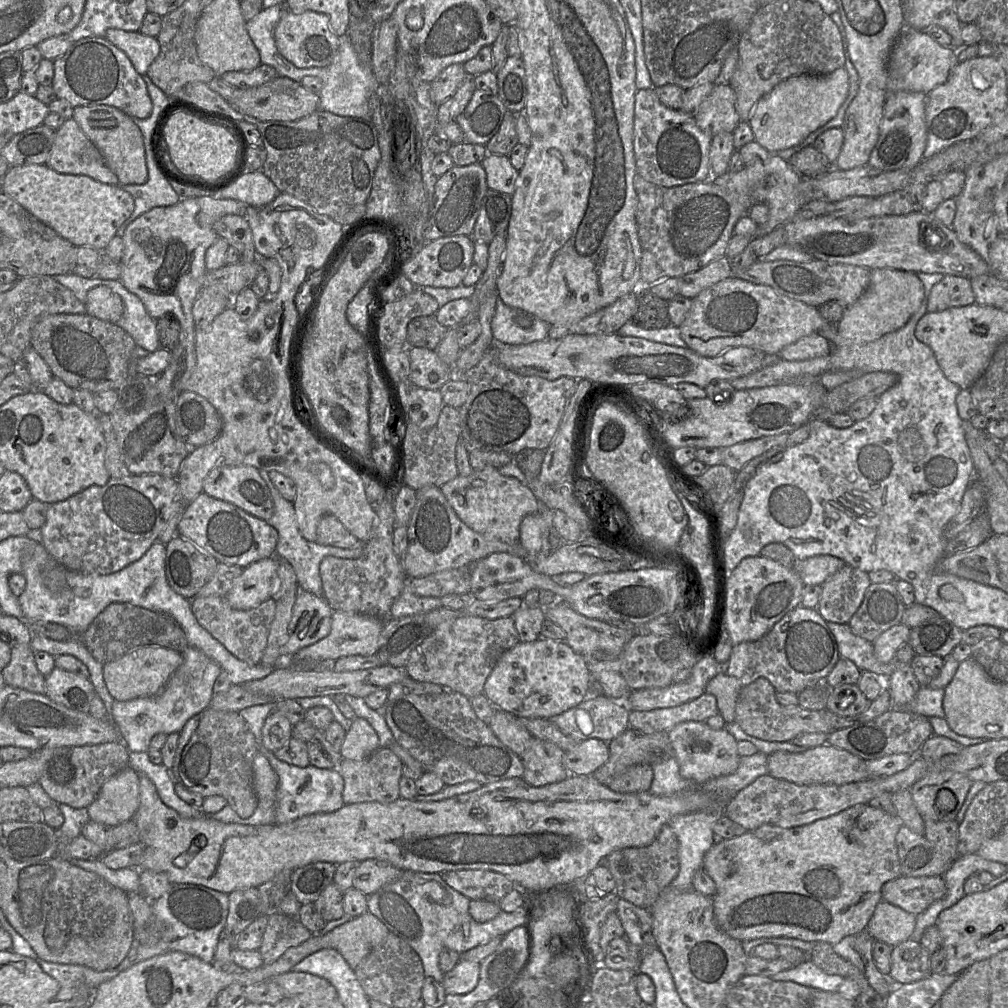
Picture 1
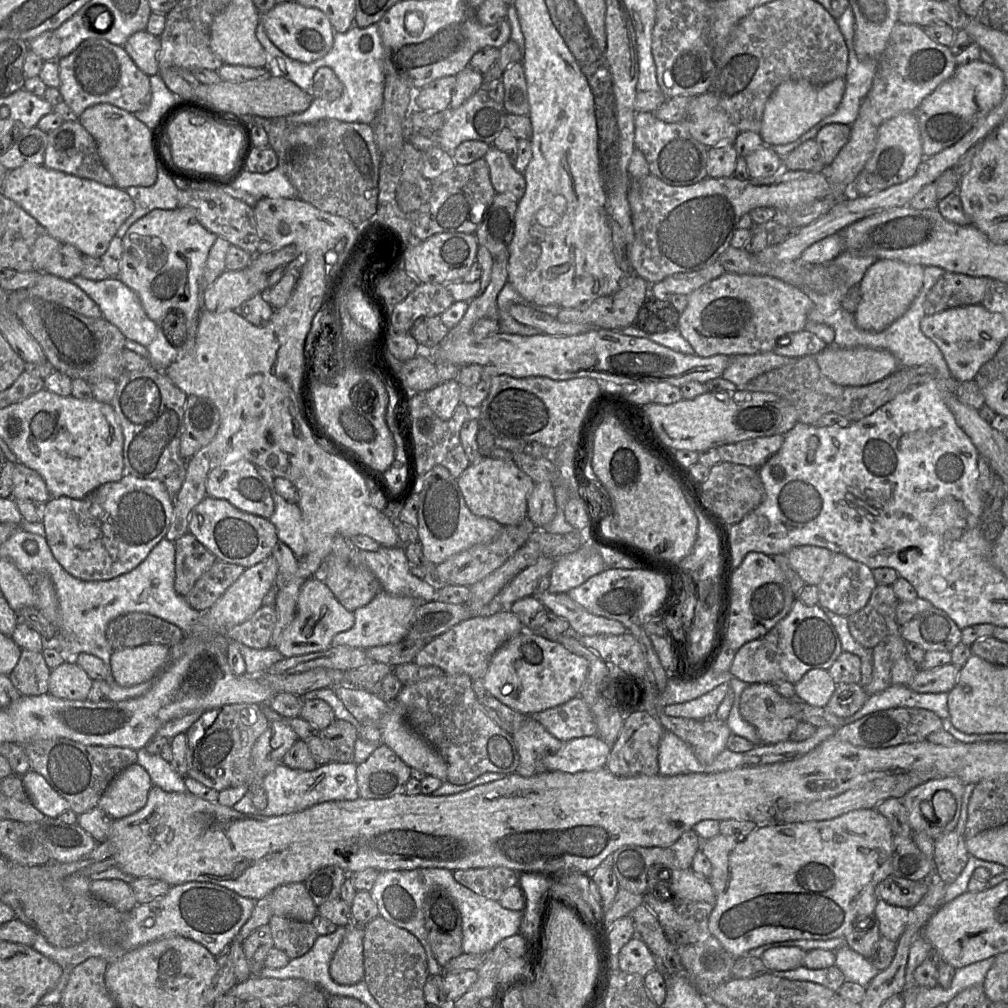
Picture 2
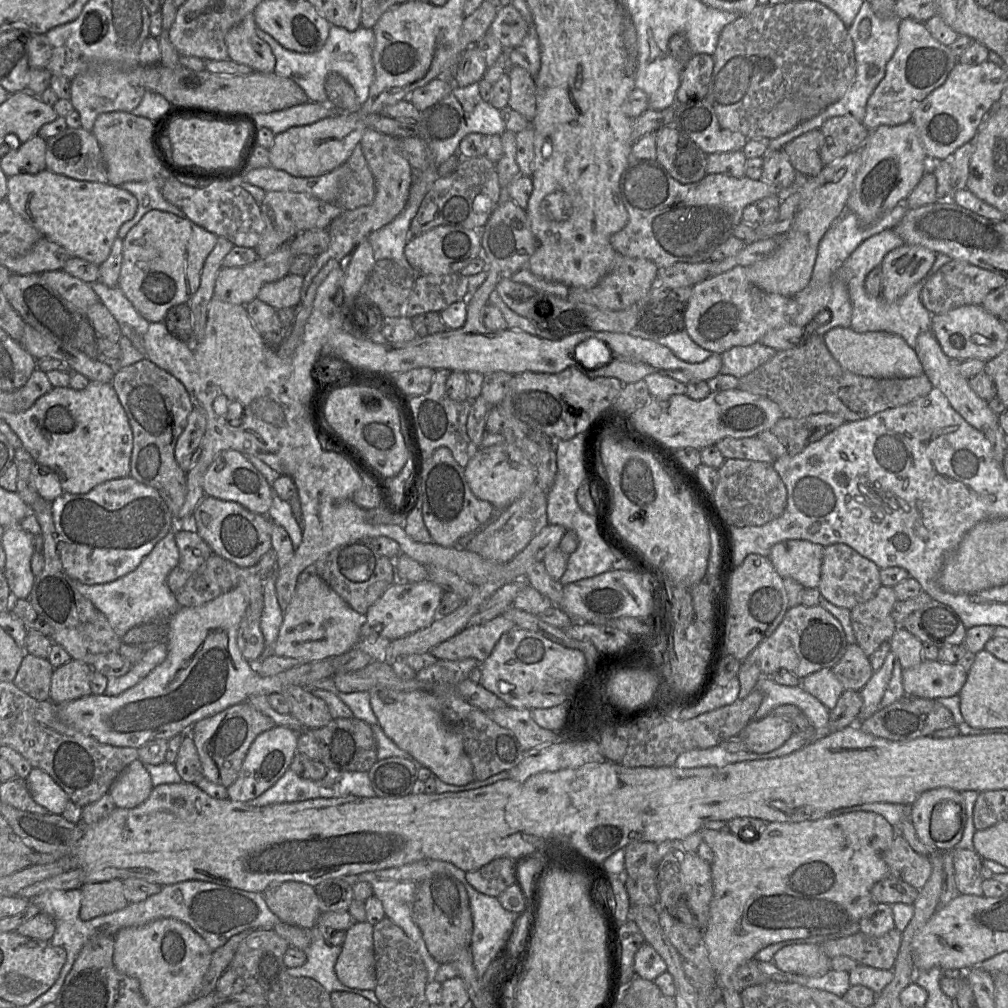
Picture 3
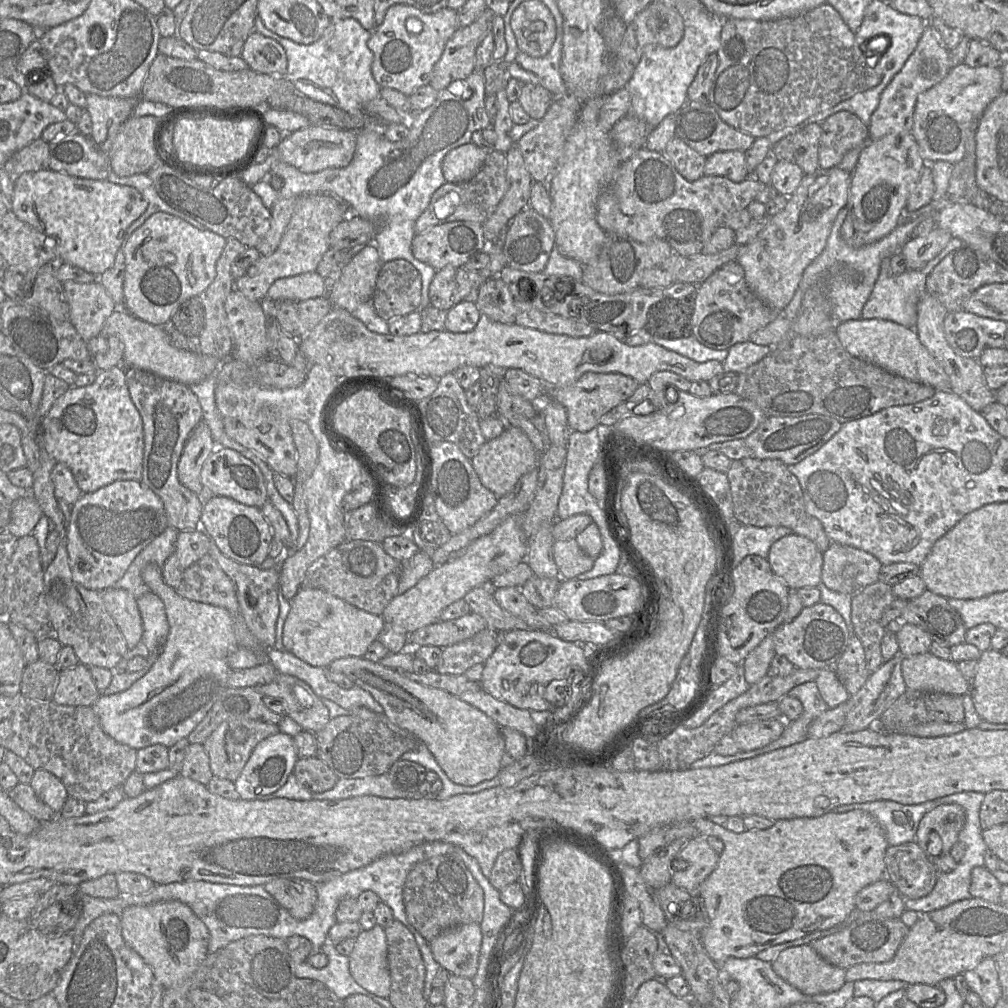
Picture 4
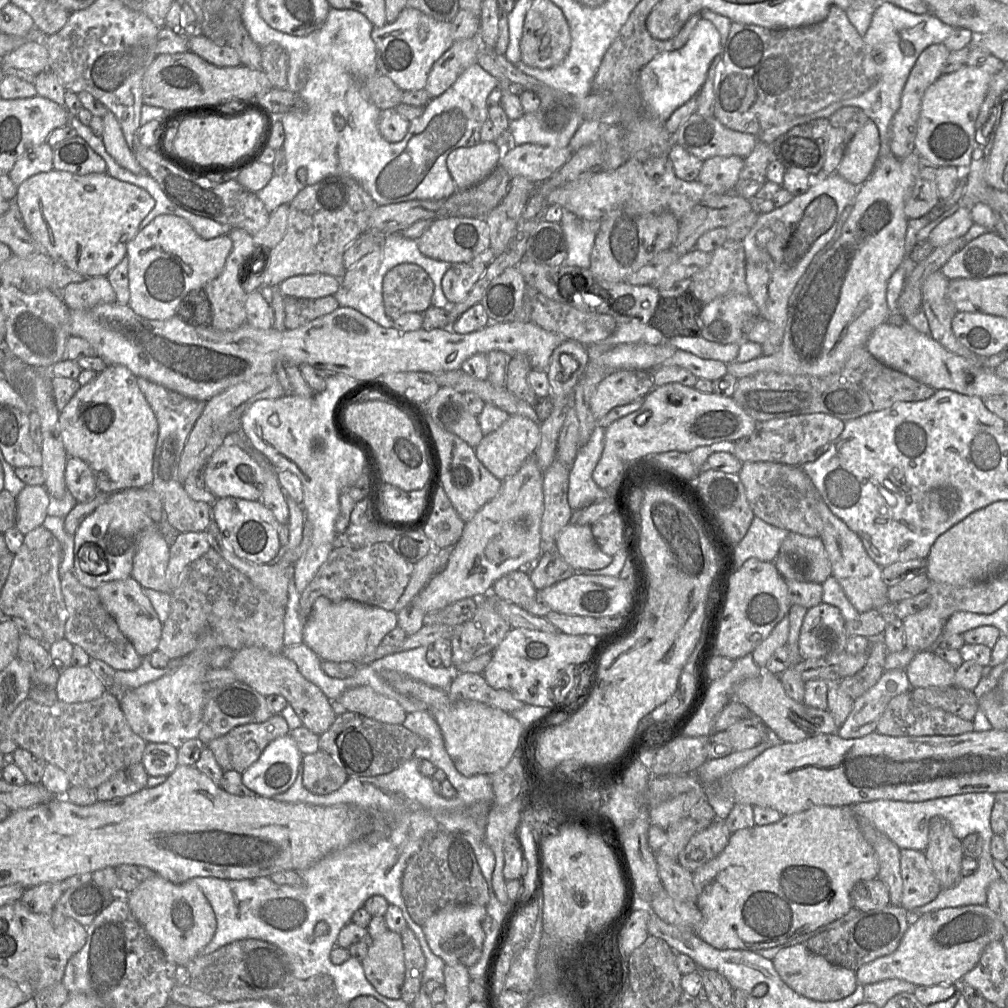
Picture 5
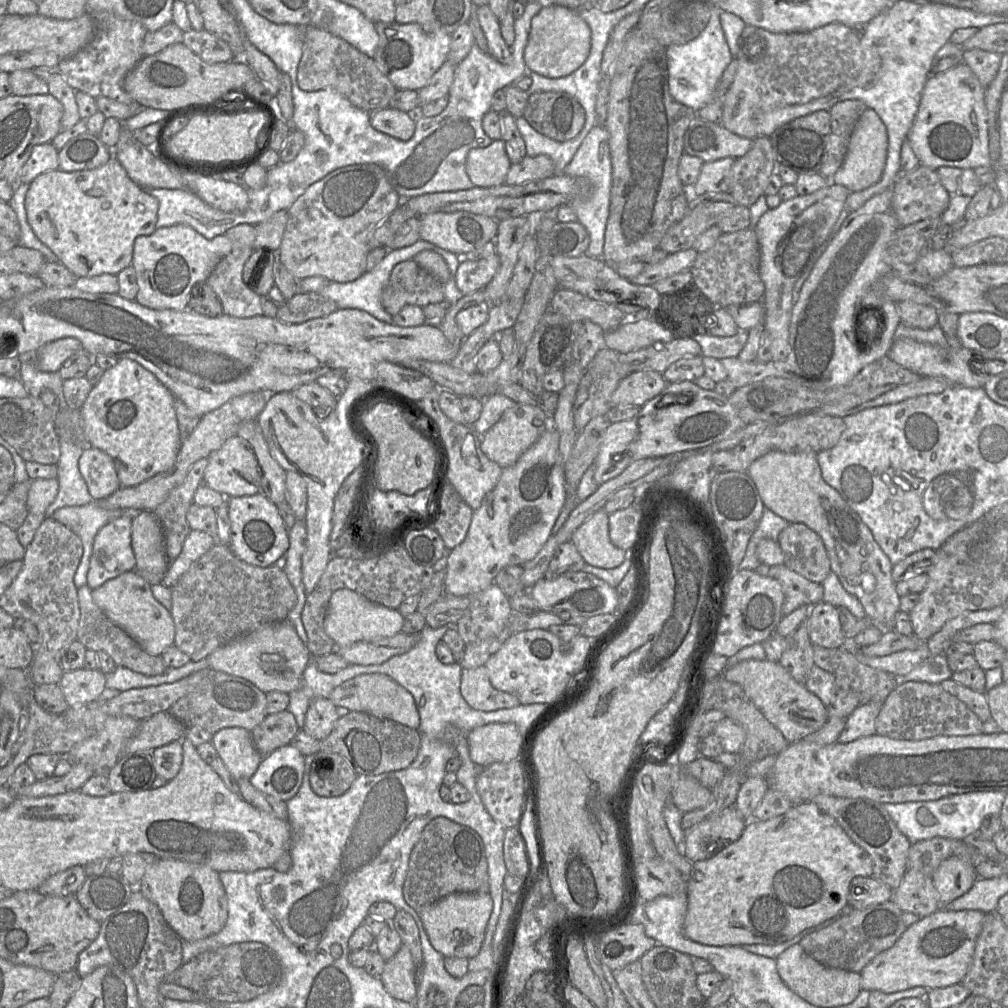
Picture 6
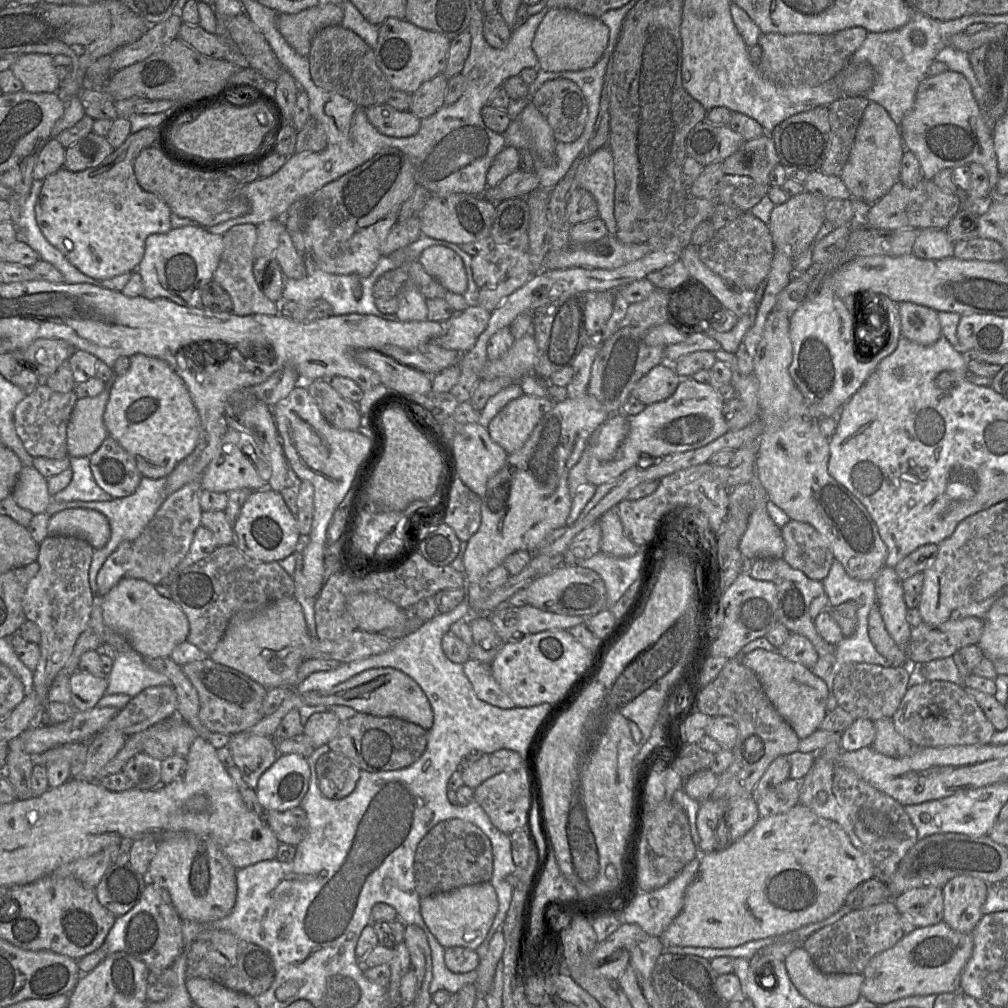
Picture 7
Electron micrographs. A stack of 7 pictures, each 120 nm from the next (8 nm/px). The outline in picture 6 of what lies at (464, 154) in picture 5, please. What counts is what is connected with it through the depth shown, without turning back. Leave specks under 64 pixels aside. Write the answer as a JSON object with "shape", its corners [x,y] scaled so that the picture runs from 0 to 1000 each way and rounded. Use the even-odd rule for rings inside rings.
{"shape":[[[491,138],[482,146],[464,151],[461,169],[471,186],[485,187],[500,182],[506,164],[501,142]]]}

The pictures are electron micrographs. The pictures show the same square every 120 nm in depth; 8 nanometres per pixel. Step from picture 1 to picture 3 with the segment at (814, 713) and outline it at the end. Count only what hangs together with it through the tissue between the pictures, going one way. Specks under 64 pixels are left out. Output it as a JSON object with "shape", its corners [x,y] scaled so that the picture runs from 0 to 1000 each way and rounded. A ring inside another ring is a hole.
{"shape":[[[764,707],[755,713],[744,714],[733,730],[739,737],[741,745],[761,747],[774,741],[786,728],[783,714]]]}

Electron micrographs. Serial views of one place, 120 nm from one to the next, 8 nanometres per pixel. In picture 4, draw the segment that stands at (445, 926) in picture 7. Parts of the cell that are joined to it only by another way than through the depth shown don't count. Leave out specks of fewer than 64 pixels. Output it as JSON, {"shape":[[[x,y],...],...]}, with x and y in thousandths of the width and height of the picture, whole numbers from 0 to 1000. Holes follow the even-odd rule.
{"shape":[[[476,916],[459,917],[426,935],[431,951],[446,966],[468,971],[473,965],[478,935]]]}

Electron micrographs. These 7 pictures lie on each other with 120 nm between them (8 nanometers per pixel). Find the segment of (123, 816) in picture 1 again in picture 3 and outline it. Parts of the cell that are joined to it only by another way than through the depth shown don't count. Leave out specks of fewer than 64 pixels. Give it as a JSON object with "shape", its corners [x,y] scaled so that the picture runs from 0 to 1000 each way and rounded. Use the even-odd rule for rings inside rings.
{"shape":[[[134,754],[115,772],[107,788],[115,801],[134,802],[147,793],[152,781],[149,767],[139,754]]]}

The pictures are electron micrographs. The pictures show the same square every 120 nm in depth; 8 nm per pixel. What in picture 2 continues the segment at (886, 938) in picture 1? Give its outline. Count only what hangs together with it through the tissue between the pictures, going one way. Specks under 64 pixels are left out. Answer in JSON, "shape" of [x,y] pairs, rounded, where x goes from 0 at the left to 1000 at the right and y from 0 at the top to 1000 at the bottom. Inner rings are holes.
{"shape":[[[871,892],[867,909],[872,918],[874,930],[886,935],[891,934],[901,917],[903,905],[904,902],[886,899]]]}

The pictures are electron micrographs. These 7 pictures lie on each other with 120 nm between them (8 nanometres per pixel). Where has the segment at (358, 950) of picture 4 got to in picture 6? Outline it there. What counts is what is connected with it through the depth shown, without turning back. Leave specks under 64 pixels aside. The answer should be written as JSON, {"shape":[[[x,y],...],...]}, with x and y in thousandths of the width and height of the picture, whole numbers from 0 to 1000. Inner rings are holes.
{"shape":[[[399,937],[395,944],[382,954],[376,971],[390,990],[408,995],[413,992],[413,959],[403,938]]]}

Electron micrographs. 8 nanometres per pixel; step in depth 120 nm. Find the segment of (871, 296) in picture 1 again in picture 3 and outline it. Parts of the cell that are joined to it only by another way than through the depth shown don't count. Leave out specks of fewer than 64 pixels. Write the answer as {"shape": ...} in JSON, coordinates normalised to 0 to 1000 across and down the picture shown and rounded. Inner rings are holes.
{"shape":[[[896,242],[882,249],[873,261],[872,295],[887,300],[911,281],[925,265],[930,251],[916,244]]]}

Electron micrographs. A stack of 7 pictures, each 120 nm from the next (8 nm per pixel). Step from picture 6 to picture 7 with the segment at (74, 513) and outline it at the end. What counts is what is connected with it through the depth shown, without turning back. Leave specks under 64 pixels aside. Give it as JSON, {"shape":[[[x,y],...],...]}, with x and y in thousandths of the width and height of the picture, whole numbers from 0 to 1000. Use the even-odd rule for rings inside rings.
{"shape":[[[141,473],[140,478],[134,488],[128,492],[111,495],[109,497],[99,497],[90,499],[76,499],[76,502],[66,503],[56,509],[70,504],[85,504],[95,506],[104,511],[108,517],[110,531],[106,540],[99,544],[93,545],[90,561],[88,563],[88,579],[90,586],[97,589],[95,572],[104,556],[114,547],[117,541],[122,537],[132,538],[144,524],[144,522],[153,513],[162,497],[166,493],[164,488],[165,473],[149,475]]]}

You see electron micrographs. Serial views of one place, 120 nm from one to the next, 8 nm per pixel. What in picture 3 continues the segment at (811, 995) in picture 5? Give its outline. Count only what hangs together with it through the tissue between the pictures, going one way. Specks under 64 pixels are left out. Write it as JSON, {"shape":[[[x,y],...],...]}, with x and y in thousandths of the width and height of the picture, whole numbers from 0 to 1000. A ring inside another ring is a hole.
{"shape":[[[790,937],[772,942],[766,955],[777,964],[813,969],[825,961],[823,953],[812,938]]]}

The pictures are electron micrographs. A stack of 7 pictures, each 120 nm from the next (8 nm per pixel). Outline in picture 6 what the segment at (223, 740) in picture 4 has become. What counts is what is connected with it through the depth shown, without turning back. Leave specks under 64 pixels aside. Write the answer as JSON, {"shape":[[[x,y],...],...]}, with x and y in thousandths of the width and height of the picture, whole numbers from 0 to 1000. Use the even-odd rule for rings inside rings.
{"shape":[[[285,704],[266,708],[249,726],[250,735],[260,751],[288,738],[298,722],[292,709]]]}

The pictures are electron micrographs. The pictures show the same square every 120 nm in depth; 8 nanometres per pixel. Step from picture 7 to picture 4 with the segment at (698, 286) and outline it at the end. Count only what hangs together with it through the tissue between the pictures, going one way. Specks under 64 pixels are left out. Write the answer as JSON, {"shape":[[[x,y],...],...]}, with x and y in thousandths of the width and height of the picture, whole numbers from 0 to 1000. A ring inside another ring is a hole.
{"shape":[[[689,293],[674,297],[660,295],[644,306],[639,327],[657,336],[684,334],[688,332],[688,307]]]}

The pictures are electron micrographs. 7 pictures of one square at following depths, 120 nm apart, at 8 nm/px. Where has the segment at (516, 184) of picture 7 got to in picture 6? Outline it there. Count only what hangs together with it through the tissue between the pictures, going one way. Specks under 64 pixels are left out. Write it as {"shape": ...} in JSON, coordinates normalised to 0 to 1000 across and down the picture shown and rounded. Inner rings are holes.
{"shape":[[[522,154],[516,161],[507,162],[500,182],[518,183],[536,179],[552,173],[549,160],[542,154]]]}

